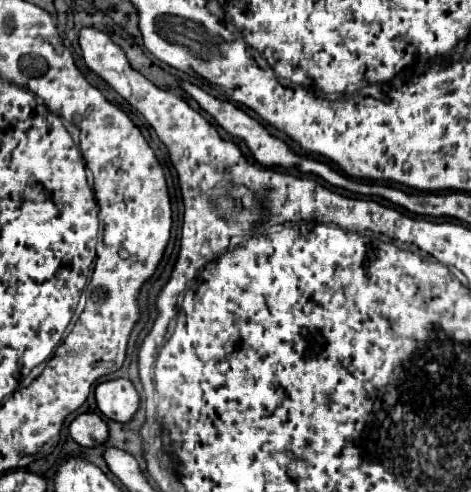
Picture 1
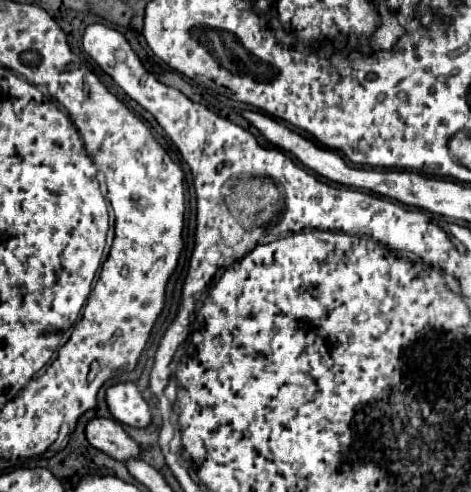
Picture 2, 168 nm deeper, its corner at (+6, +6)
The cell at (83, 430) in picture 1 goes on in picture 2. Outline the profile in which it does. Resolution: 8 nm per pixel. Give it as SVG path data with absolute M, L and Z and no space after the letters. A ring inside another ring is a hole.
M91 418L85 426L85 438L91 446L121 462L133 456L139 458L141 452L141 448L125 434L123 426L113 418Z

